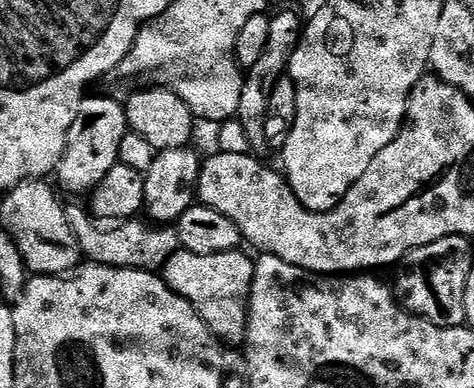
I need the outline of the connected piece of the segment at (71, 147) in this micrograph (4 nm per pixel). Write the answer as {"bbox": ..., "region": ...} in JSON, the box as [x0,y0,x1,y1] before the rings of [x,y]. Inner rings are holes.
{"bbox":[58,96,130,194],"region":[[[85,96],[78,107],[78,115],[66,135],[66,147],[58,166],[60,181],[72,193],[91,194],[106,175],[119,162],[118,147],[122,147],[122,139],[130,132],[128,116],[124,113],[124,105],[112,97]]]}

